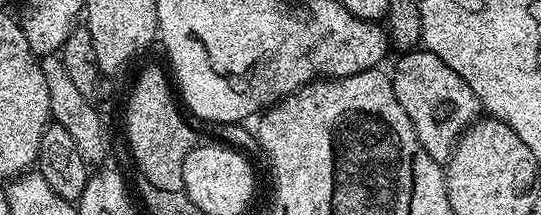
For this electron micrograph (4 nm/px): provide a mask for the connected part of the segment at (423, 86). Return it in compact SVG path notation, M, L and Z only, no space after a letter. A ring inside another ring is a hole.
M417 48L403 53L398 59L398 67L392 70L396 100L400 100L400 108L408 112L408 120L412 120L412 128L416 128L416 140L420 140L420 148L424 148L432 160L445 164L454 155L454 146L467 126L477 122L483 113L482 101L432 51Z

